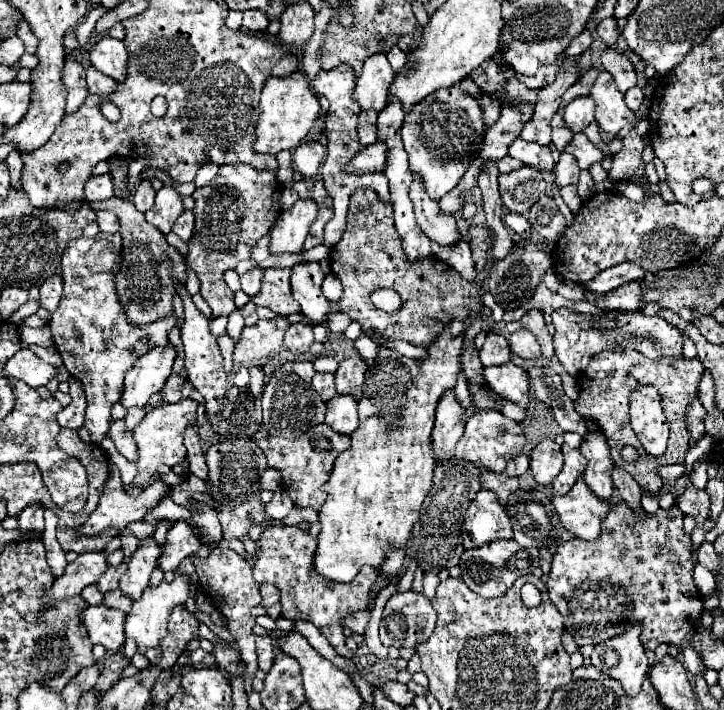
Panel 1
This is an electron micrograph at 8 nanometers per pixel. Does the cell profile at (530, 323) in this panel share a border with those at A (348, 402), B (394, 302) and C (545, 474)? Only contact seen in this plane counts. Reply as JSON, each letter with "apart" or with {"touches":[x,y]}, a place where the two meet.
{"A":"apart","B":"apart","C":"apart"}

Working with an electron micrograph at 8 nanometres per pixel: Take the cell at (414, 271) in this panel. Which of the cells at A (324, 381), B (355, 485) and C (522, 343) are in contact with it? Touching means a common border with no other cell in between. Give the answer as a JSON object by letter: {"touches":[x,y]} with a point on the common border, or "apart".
{"A":"apart","B":{"touches":[436,337]},"C":"apart"}

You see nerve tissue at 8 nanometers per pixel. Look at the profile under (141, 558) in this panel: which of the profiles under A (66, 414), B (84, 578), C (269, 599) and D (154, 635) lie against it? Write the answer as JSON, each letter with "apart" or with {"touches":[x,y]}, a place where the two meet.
{"A":"apart","B":"apart","C":"apart","D":{"touches":[141,595]}}

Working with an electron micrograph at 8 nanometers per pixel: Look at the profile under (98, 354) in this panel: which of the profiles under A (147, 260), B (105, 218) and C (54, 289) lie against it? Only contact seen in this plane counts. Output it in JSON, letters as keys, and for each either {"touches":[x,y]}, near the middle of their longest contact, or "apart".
{"A":{"touches":[118,296]},"B":{"touches":[110,232]},"C":{"touches":[62,293]}}

